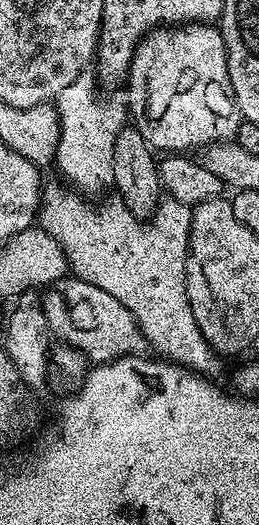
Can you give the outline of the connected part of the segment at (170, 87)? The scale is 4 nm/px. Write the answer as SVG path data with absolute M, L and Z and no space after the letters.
M178 24L149 31L129 61L128 113L154 151L191 152L237 137L241 110L231 88L229 57L216 25Z

